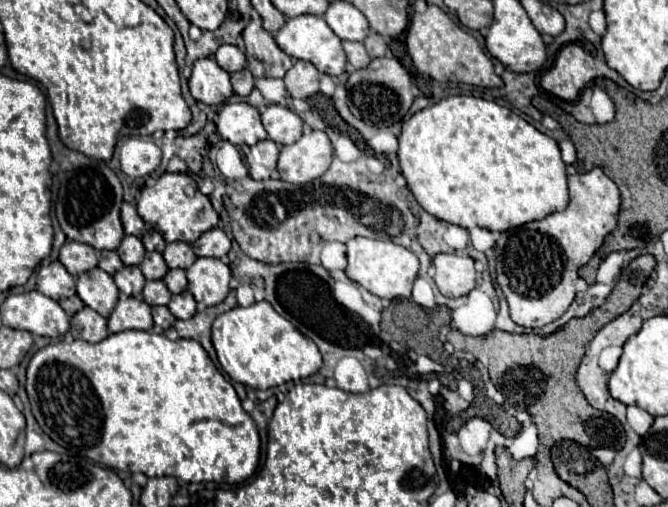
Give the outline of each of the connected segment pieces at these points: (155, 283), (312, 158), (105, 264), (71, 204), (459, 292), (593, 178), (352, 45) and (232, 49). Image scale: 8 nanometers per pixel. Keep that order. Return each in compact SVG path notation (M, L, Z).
M152 280L146 282L144 290L142 290L142 298L146 304L150 306L158 306L158 304L168 304L170 302L170 290L166 288L166 284L162 280Z
M312 130L298 142L281 146L278 174L284 182L306 184L322 176L332 162L332 146L326 132Z
M100 252L98 268L102 268L102 270L108 272L108 274L116 274L118 270L124 268L124 264L122 264L122 260L118 258L116 252Z
M96 164L88 168L76 168L60 174L60 190L56 200L56 218L68 240L84 242L96 250L116 250L124 238L120 222L122 184L118 176L106 166Z
M436 254L432 258L436 268L434 282L438 290L448 298L466 296L476 286L476 270L470 256L458 254Z
M594 168L586 174L568 176L570 188L570 204L564 212L554 212L540 222L530 222L508 232L502 232L496 240L496 282L506 296L510 318L524 328L542 328L556 318L560 318L574 300L574 280L578 278L578 268L584 266L592 254L602 246L604 238L616 228L618 208L620 208L620 192L618 186L600 170Z
M344 42L344 52L354 68L366 68L370 64L370 56L366 54L362 42Z
M228 44L220 46L216 50L214 58L216 58L218 66L224 68L226 72L230 72L230 74L232 72L238 72L238 70L242 70L246 66L246 56L236 46L228 46Z

